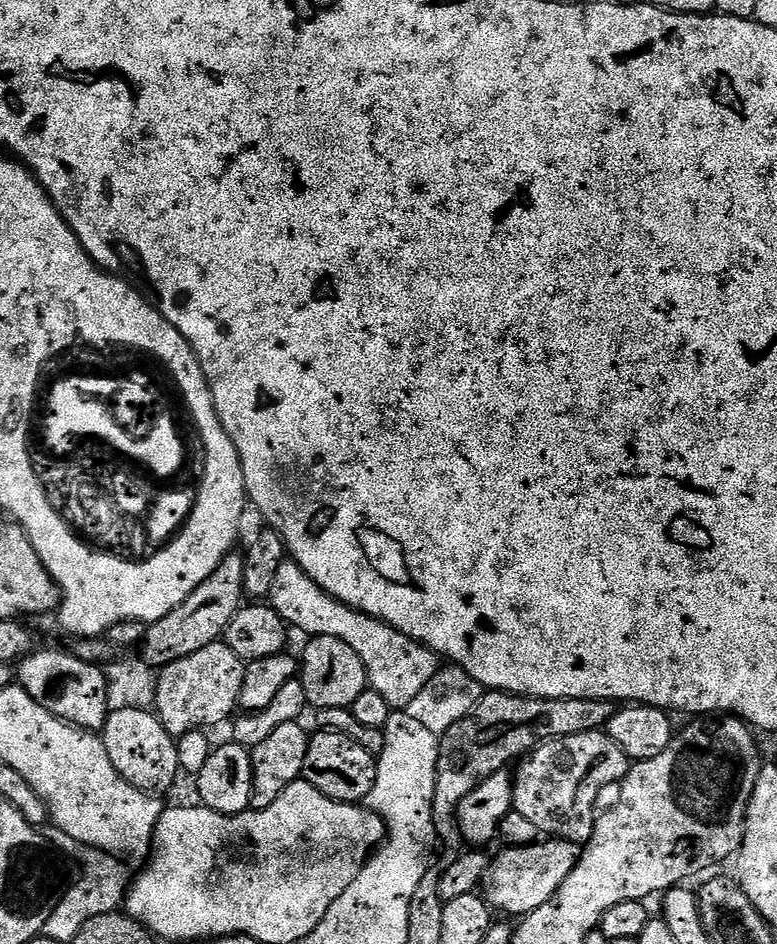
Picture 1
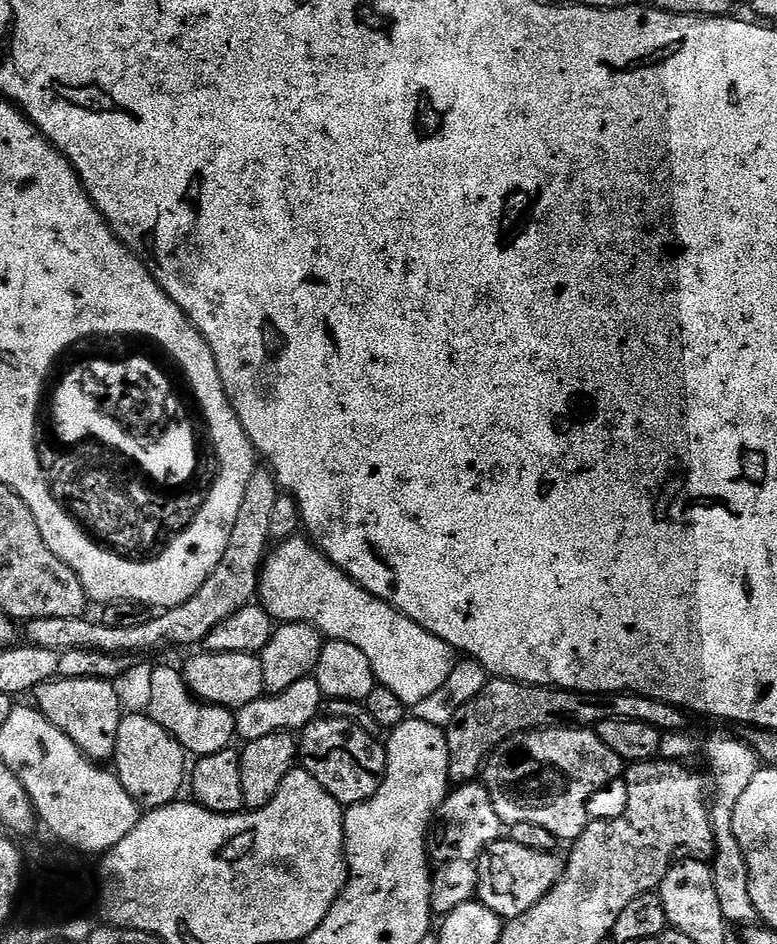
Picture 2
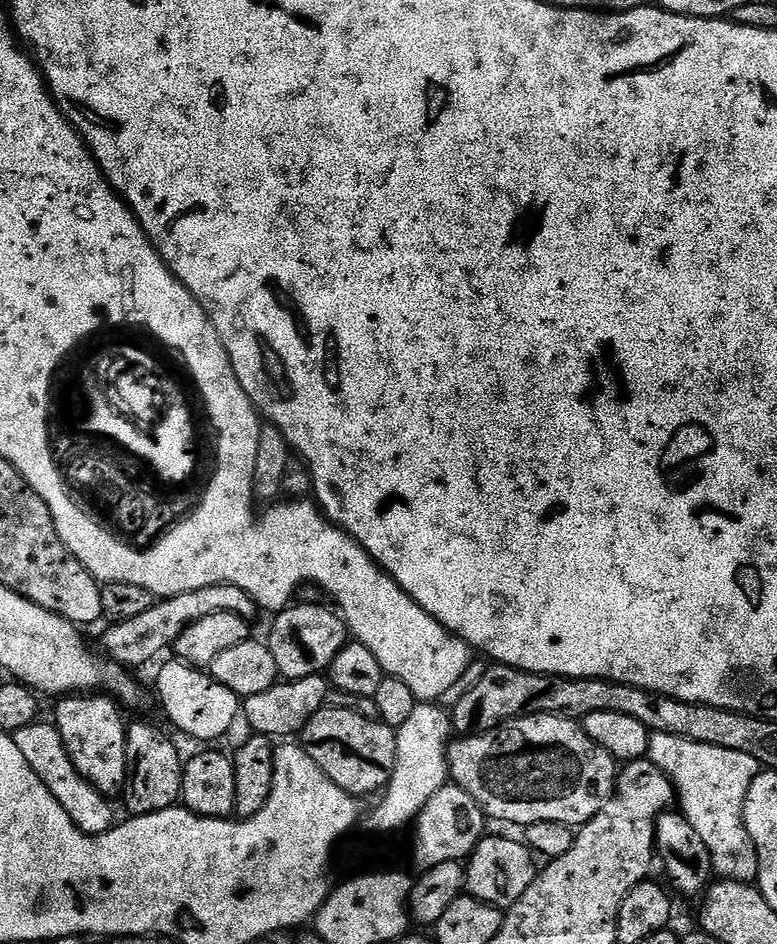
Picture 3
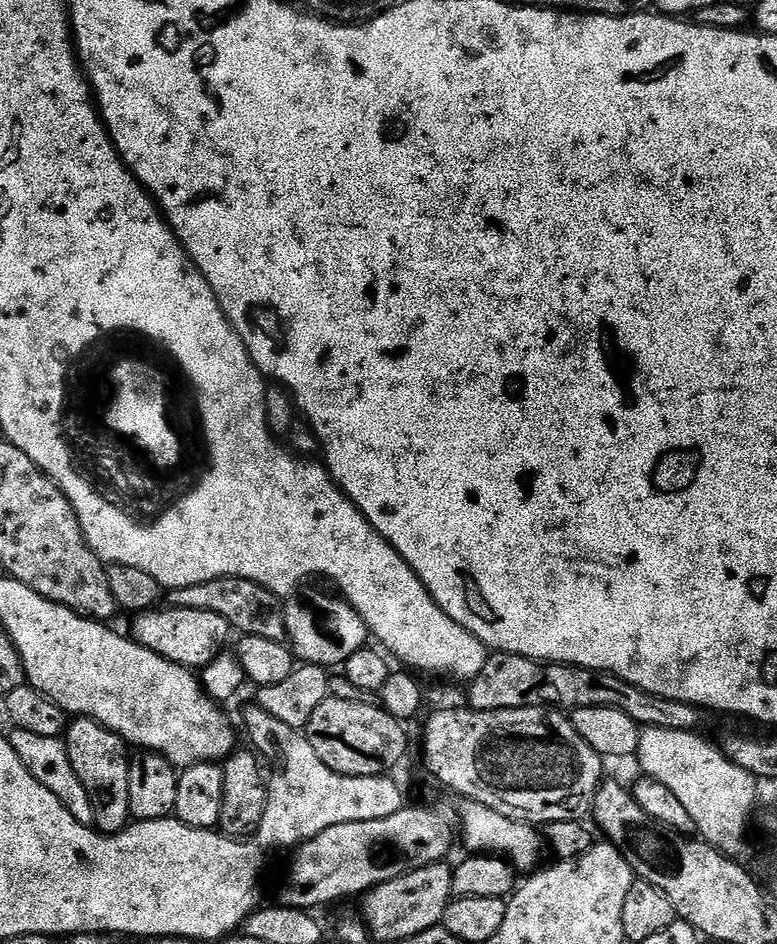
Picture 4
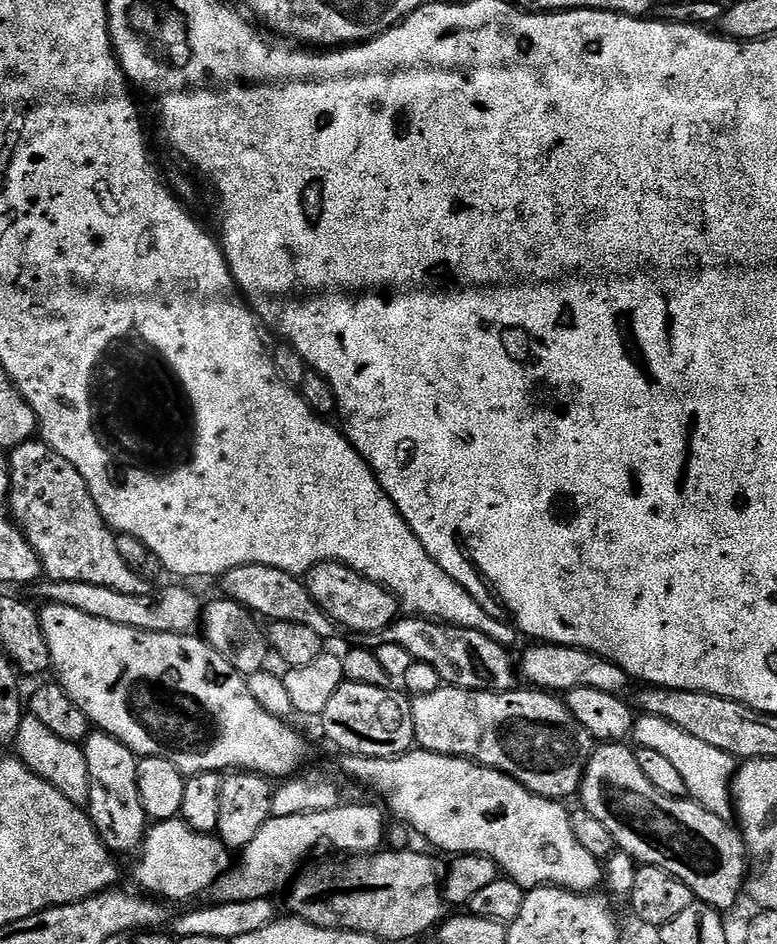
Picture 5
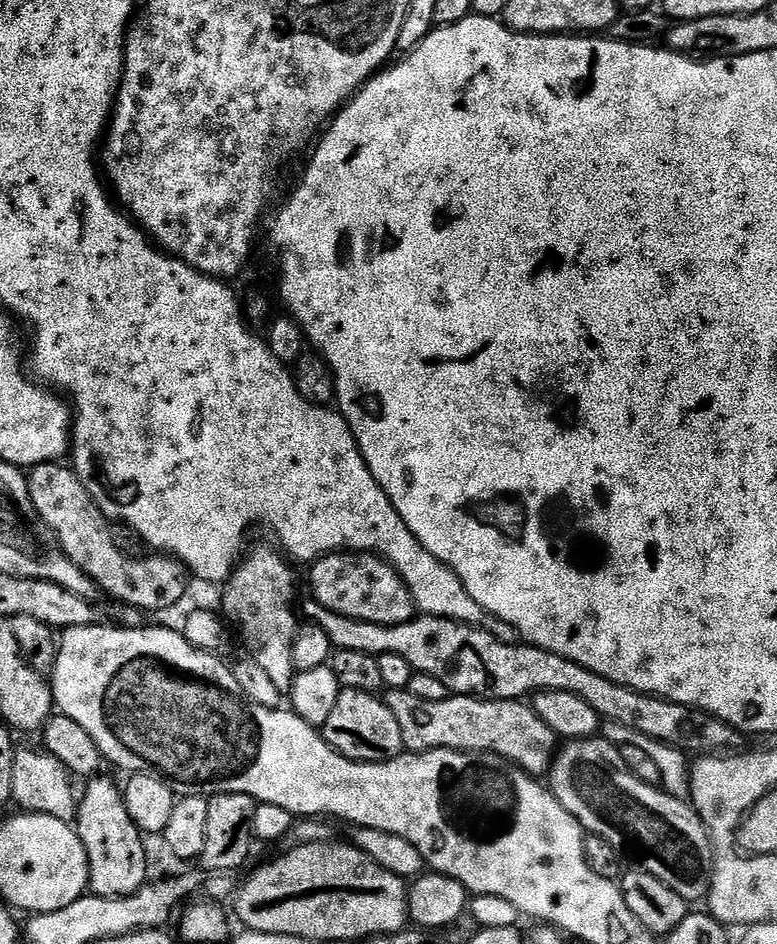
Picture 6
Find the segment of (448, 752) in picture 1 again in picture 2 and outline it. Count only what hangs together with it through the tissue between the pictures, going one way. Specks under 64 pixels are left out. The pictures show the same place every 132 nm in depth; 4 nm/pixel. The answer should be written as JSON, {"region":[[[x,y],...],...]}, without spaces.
{"region":[[[499,678],[489,679],[486,686],[482,686],[482,690],[478,690],[478,694],[474,694],[474,698],[470,698],[470,702],[466,702],[466,706],[462,706],[462,710],[458,710],[458,714],[454,714],[454,718],[448,724],[446,729],[449,746],[449,778],[453,785],[459,786],[475,781],[477,777],[481,775],[484,761],[488,759],[488,755],[495,750],[499,744],[506,738],[510,738],[514,734],[519,732],[531,732],[538,728],[554,728],[557,726],[575,726],[578,728],[591,729],[593,726],[602,723],[603,720],[615,720],[617,718],[621,720],[637,720],[638,722],[646,722],[650,726],[659,728],[661,733],[667,734],[670,732],[679,732],[685,726],[684,716],[686,717],[685,709],[675,708],[673,704],[667,704],[661,700],[655,700],[649,696],[639,696],[637,692],[614,692],[611,694],[601,694],[598,692],[568,692],[565,688],[542,688],[538,684],[519,684],[516,680],[502,680]]]}

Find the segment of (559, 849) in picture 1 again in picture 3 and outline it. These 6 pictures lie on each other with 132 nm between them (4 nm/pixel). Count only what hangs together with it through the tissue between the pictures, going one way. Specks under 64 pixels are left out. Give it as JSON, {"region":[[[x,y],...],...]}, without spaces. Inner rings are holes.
{"region":[[[485,835],[480,845],[472,851],[466,864],[466,888],[477,900],[507,910],[530,890],[538,875],[538,864],[534,853],[519,839],[507,840],[504,836]],[[517,840],[517,841],[516,841]],[[533,860],[533,861],[532,861]]]}

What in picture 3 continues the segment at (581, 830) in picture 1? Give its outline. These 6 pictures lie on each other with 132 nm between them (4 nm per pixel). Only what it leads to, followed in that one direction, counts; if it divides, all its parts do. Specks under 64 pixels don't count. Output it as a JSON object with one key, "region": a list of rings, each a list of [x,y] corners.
{"region":[[[525,714],[517,716],[515,720],[505,720],[494,730],[489,732],[477,732],[471,736],[456,738],[448,746],[448,770],[451,779],[478,802],[478,806],[483,810],[485,817],[496,820],[505,820],[508,824],[520,824],[527,826],[534,822],[562,822],[573,826],[583,826],[589,824],[594,817],[602,810],[602,806],[612,799],[616,791],[616,778],[618,775],[618,761],[613,758],[602,746],[598,746],[584,733],[583,727],[577,721],[568,720],[564,716],[553,716],[551,714]]]}

